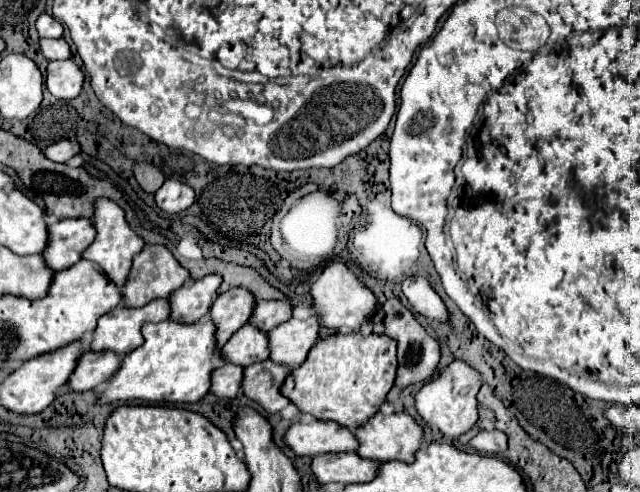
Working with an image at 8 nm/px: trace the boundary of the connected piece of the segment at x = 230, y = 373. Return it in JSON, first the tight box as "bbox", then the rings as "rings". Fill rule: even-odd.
{"bbox":[211,362,243,398],"rings":[[[223,362],[211,376],[211,392],[221,398],[235,398],[241,390],[241,372],[243,368],[237,368],[237,364]]]}

